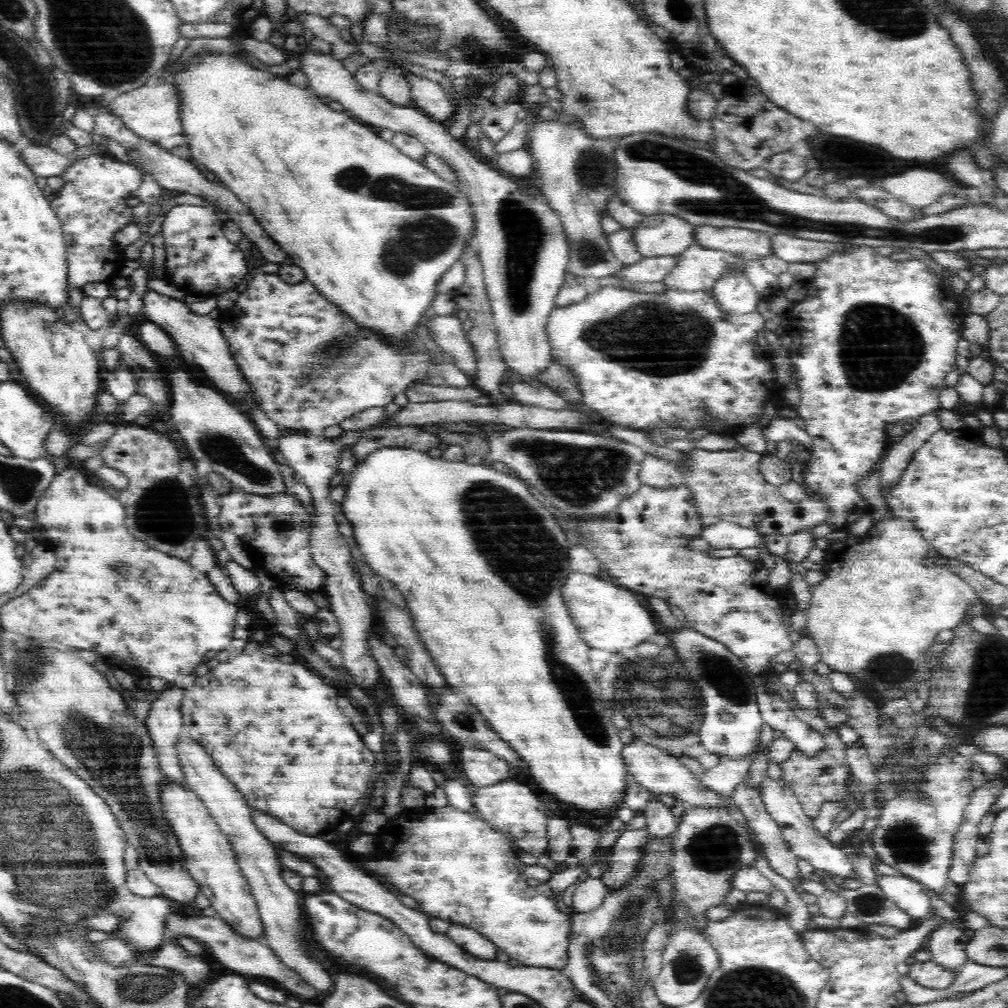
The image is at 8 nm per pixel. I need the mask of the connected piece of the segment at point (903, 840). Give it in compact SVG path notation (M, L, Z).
M936 754L926 766L926 780L920 798L914 794L898 794L894 800L882 806L882 818L878 820L874 850L880 862L900 873L921 882L939 896L946 884L952 883L949 871L952 865L956 832L963 824L962 814L971 803L971 796L978 790L978 782L970 780L970 774L978 772L976 764L958 754Z

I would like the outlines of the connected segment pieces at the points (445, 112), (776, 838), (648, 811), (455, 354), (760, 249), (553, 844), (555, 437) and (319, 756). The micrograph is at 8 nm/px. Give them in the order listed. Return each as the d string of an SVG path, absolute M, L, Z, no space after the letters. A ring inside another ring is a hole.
M412 74L410 85L413 106L436 122L444 124L454 118L456 104L439 83Z
M750 783L739 784L732 793L731 801L738 807L738 810L742 812L746 820L748 821L748 828L753 835L753 840L762 845L763 855L768 860L772 869L780 874L787 880L801 880L800 888L803 892L813 894L814 896L822 896L827 889L822 882L816 882L815 880L802 879L800 877L800 871L798 871L799 858L791 851L789 845L784 841L782 830L780 826L770 817L770 814L766 811L764 804L762 803L760 793L756 791Z
M650 800L644 806L645 822L650 835L657 840L672 838L672 834L678 830L679 820L674 817L672 810L658 800Z
M455 314L437 316L431 315L428 320L422 320L422 325L428 327L430 336L436 341L440 347L444 349L444 353L453 359L454 365L458 367L461 372L467 375L474 375L477 371L477 359L472 344L468 342L467 332L464 331L462 321L460 321Z
M696 226L694 242L709 249L732 252L752 260L772 255L770 237L746 228Z
M558 816L547 818L547 838L549 841L547 854L550 858L558 863L558 866L566 863L568 856L571 855L573 842L570 822Z
M510 427L500 434L484 436L490 449L489 462L496 466L506 466L517 471L517 476L524 479L531 489L541 494L544 506L558 508L560 512L570 512L573 517L604 516L614 512L625 497L631 496L640 488L639 470L646 451L638 450L636 445L615 438L603 437L599 432L575 429L531 429Z
M250 642L244 652L234 654L216 670L198 678L192 688L184 687L180 712L185 734L212 757L222 774L245 797L247 806L282 820L304 835L332 832L352 806L368 790L375 757L360 734L336 704L336 686L328 686L320 676L302 664L284 664L262 654L260 643Z

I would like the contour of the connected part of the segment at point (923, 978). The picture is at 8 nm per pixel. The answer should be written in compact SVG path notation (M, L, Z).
M930 960L926 962L915 961L909 965L906 974L924 988L948 988L955 982L958 972L959 970L956 968L943 968L943 965Z

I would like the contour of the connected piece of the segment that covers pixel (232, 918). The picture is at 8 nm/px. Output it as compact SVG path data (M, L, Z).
M168 781L164 784L164 814L184 853L186 869L197 881L199 892L210 899L216 916L229 923L237 934L263 941L265 930L249 882L239 868L231 841L220 831L204 802L184 785Z

